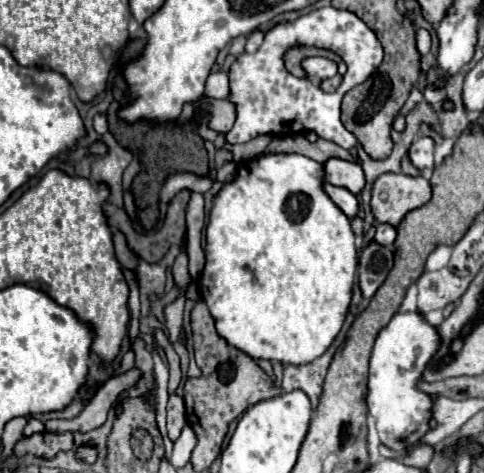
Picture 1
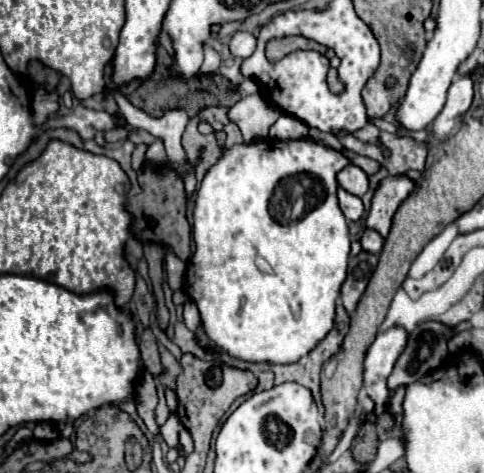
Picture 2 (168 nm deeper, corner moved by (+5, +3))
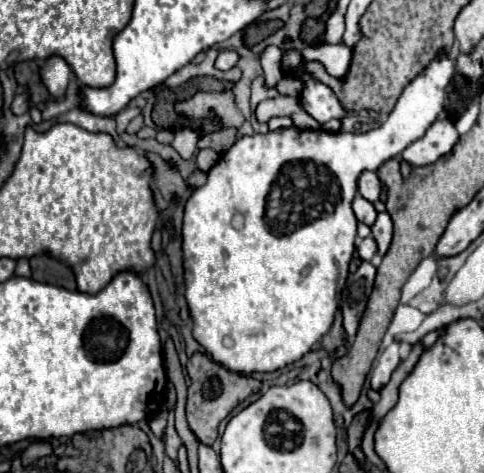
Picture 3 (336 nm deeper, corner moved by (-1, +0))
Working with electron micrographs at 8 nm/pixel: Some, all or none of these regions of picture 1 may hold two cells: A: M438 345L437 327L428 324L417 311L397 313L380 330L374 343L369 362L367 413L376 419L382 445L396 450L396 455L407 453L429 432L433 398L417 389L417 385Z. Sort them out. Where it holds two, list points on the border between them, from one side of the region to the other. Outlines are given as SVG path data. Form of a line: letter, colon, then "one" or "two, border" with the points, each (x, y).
A: one

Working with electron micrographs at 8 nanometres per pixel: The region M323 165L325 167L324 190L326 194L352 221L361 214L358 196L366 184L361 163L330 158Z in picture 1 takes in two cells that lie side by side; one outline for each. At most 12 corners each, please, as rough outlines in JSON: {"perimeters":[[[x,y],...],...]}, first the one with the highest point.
{"perimeters":[[[330,158],[325,183],[357,196],[366,178],[361,163]],[[325,183],[332,202],[348,216],[360,216],[360,200],[346,188]]]}

